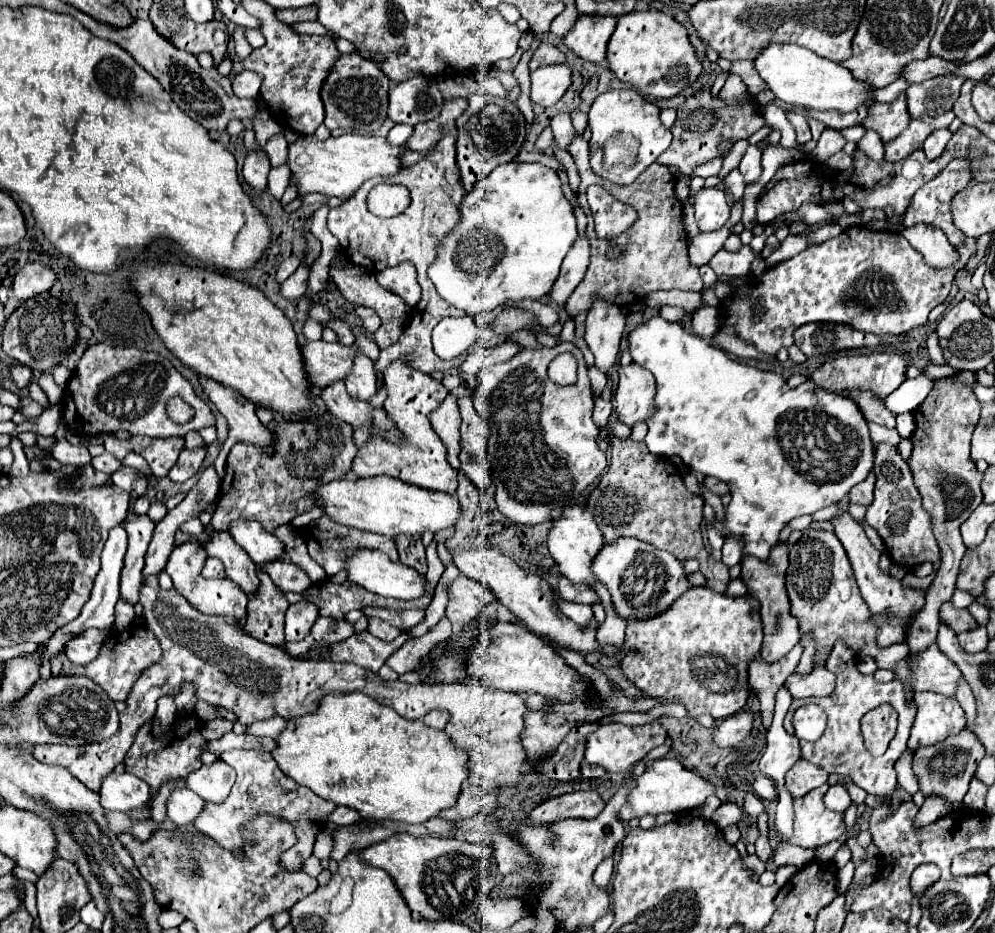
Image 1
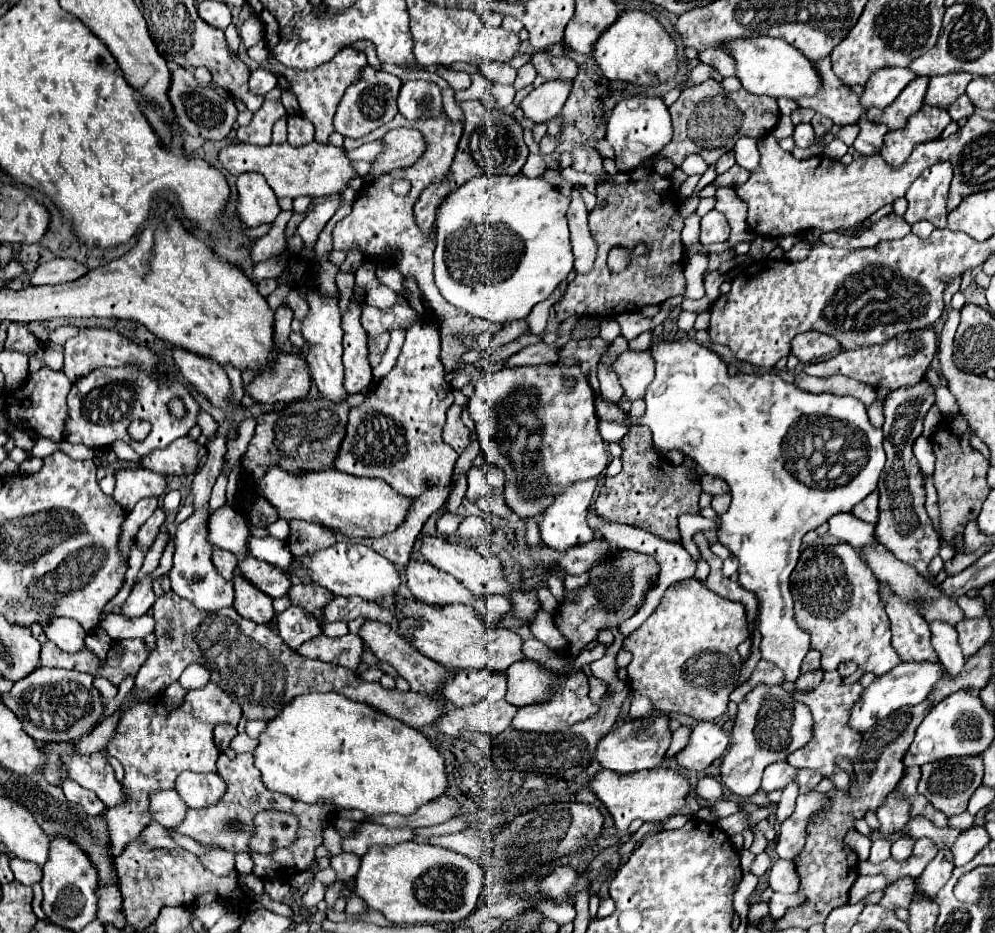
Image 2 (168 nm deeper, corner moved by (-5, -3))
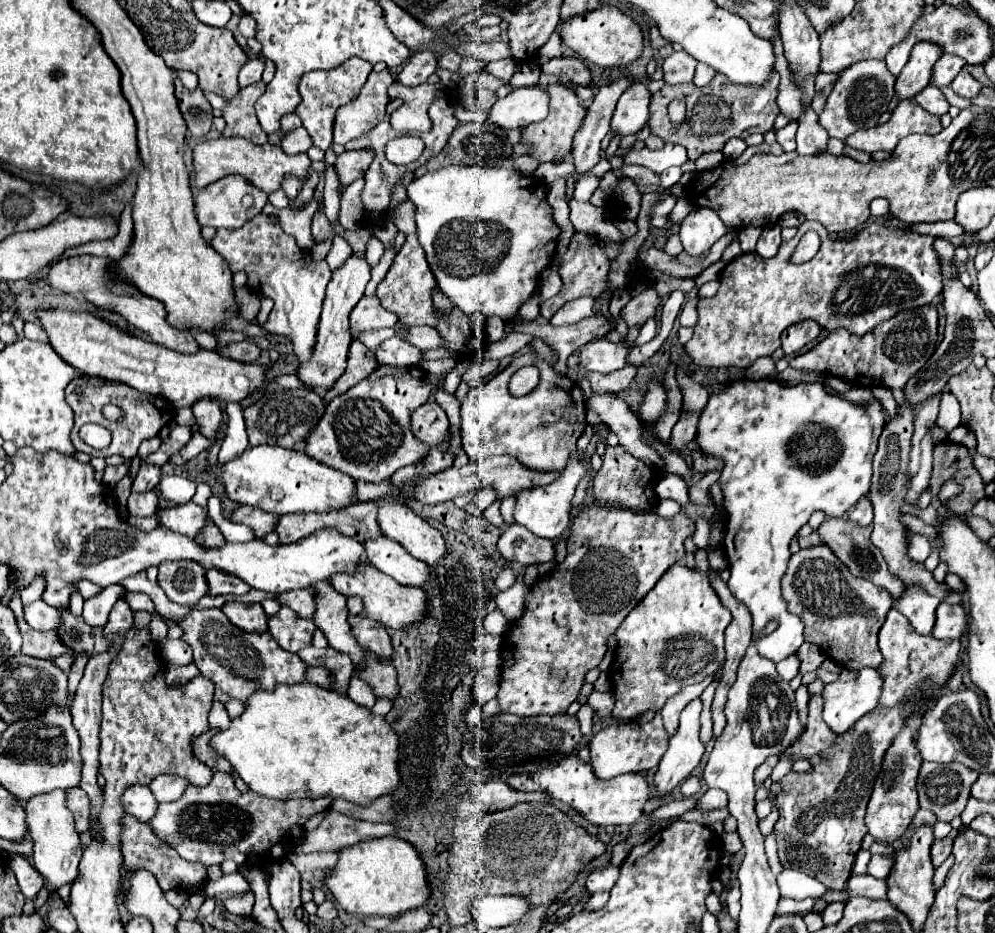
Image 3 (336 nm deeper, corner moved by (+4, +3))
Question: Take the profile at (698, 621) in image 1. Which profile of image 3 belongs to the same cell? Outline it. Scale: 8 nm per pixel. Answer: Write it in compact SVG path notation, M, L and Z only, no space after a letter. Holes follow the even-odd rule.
M673 564L665 576L661 576L661 584L655 588L629 612L623 620L621 628L617 628L617 648L615 648L615 662L611 668L613 688L611 694L615 698L613 716L617 718L635 718L647 710L661 710L665 702L681 692L689 684L703 682L707 676L713 676L725 662L725 648L723 648L723 632L731 622L731 612L725 610L717 594L713 592L709 578L705 572L691 570L685 564Z

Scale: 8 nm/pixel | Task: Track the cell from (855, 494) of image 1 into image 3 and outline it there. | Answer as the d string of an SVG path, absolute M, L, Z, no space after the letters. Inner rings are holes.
M863 496L863 498L847 512L847 516L849 516L851 520L855 520L855 522L861 522L863 526L871 524L871 520L873 520L873 506L871 506L869 498Z

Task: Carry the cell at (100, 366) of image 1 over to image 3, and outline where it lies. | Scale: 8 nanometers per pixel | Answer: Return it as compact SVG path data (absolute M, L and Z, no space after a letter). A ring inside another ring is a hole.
M79 376L75 380L71 380L65 388L65 398L67 398L67 404L71 406L73 414L75 414L75 426L71 430L71 442L77 450L89 454L89 456L101 456L101 458L107 458L107 456L113 456L113 454L119 454L123 458L135 458L137 456L137 448L143 440L147 438L153 438L161 432L163 426L167 426L171 422L171 418L175 416L175 410L171 408L171 404L163 398L153 398L149 394L139 394L135 388L123 384L123 382L115 382L115 380L105 380L101 376ZM105 404L117 404L121 410L123 410L123 418L117 420L117 422L111 422L103 416L103 406ZM87 422L95 422L95 424L101 424L105 428L111 430L113 434L113 442L103 448L103 450L95 450L91 446L87 446L81 438L79 438L79 428Z

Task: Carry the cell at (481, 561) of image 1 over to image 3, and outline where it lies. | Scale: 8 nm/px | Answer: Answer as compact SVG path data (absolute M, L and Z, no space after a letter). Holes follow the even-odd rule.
M387 504L379 508L379 524L387 538L405 546L417 560L439 566L447 554L447 542L437 528L415 514L409 506Z

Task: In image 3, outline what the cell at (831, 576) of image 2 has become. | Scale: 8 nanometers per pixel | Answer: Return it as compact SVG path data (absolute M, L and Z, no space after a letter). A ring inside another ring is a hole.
M827 544L805 548L791 556L781 592L789 604L789 612L803 620L805 640L817 644L827 658L837 660L843 668L877 668L883 662L877 632L893 606L893 598L873 582L853 578Z

